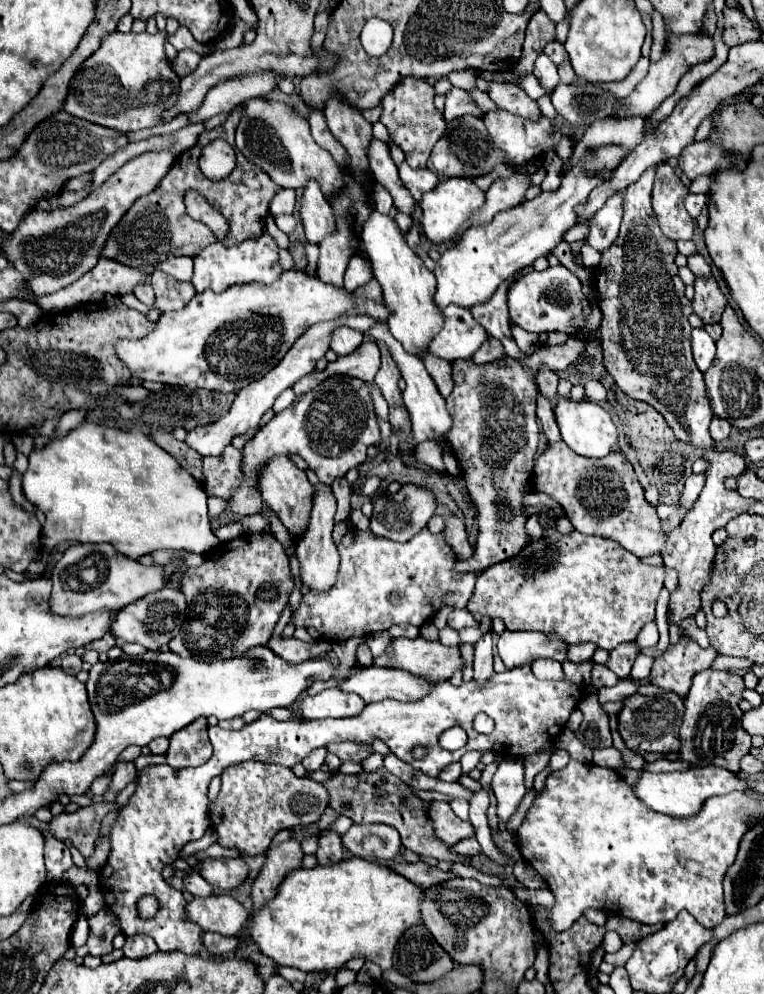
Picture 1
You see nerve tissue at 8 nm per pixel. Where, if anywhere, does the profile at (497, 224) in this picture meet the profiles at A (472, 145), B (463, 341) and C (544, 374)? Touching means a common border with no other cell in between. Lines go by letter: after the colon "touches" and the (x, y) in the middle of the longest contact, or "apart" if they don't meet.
A: apart
B: touches (456, 304)
C: apart

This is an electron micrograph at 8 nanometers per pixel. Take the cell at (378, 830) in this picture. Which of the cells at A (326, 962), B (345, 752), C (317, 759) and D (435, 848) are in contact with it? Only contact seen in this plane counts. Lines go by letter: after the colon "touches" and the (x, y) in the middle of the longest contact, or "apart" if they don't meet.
A: touches (367, 858)
B: apart
C: apart
D: touches (384, 824)

